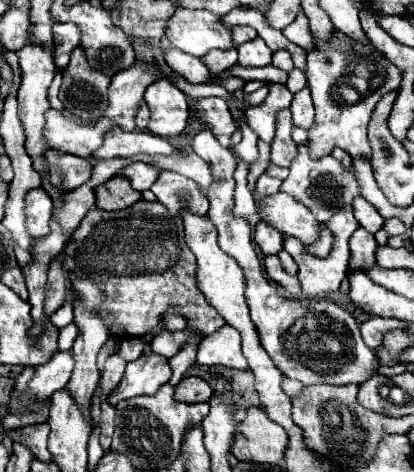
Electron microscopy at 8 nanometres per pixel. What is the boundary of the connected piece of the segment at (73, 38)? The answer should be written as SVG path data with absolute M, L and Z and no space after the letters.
M55 22L53 38L55 38L55 64L57 64L57 68L63 70L69 62L71 52L79 46L81 30L73 22Z

